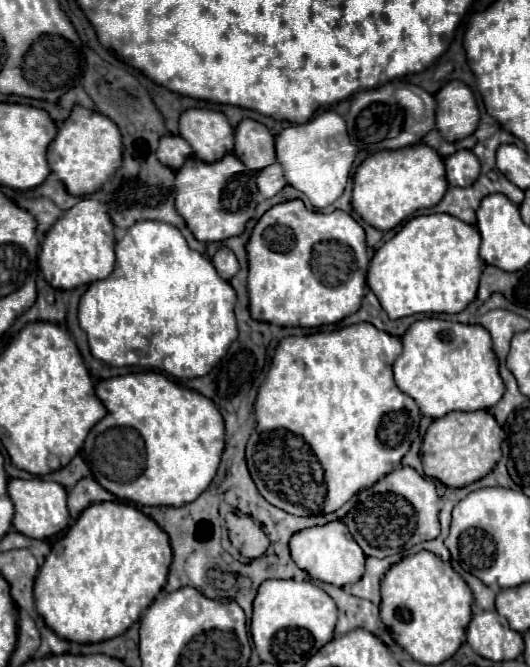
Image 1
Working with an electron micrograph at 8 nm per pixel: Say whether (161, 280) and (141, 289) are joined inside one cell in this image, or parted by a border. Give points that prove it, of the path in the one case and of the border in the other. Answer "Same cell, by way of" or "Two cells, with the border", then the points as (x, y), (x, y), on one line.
Same cell, by way of (151, 288)

